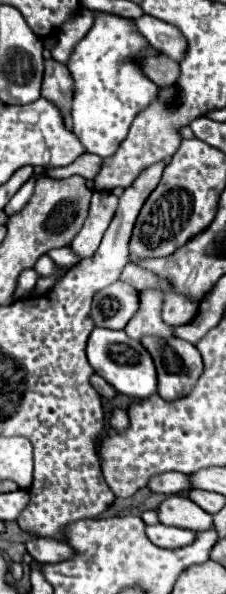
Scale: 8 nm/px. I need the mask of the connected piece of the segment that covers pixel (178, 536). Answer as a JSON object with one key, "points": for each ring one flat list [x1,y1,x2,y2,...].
{"points":[[165,524,157,526,145,526,145,532,149,540,159,548,185,548,195,542,195,532,183,530,183,528,169,528]]}

